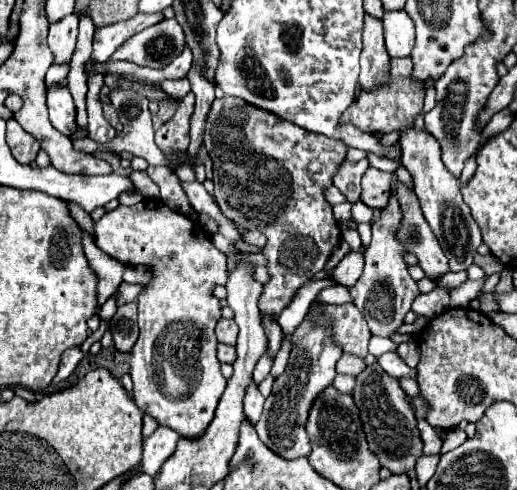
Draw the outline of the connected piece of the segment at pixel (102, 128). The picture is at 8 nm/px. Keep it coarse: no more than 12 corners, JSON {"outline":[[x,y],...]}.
{"outline":[[105,74],[89,76],[86,96],[88,134],[93,140],[115,138],[102,111]]}

